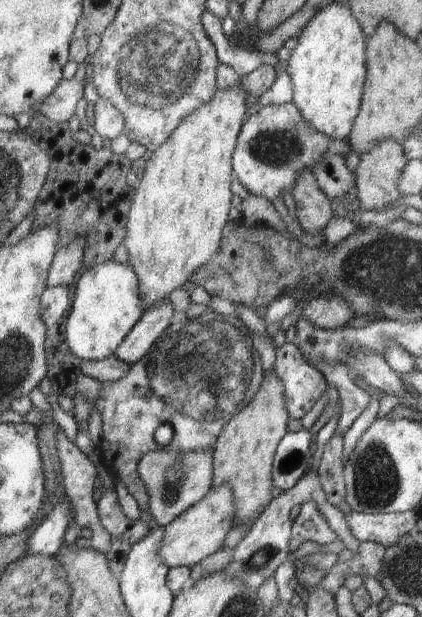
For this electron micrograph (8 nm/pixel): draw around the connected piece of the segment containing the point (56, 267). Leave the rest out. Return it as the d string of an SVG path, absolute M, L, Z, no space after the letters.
M77 240L71 242L69 246L58 248L55 251L55 256L53 256L53 262L51 263L51 268L49 268L45 286L49 288L69 286L73 282L79 268L83 265L81 256L83 256L83 248L81 248L81 244Z

